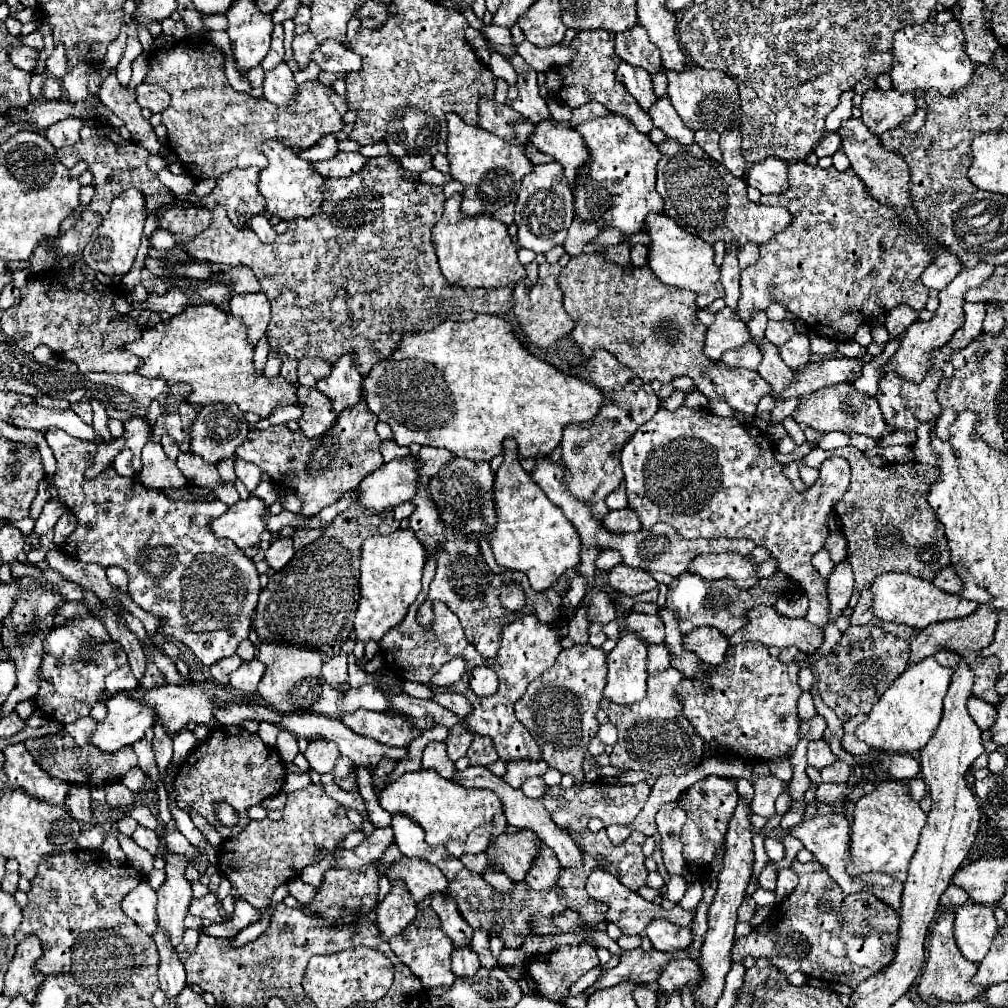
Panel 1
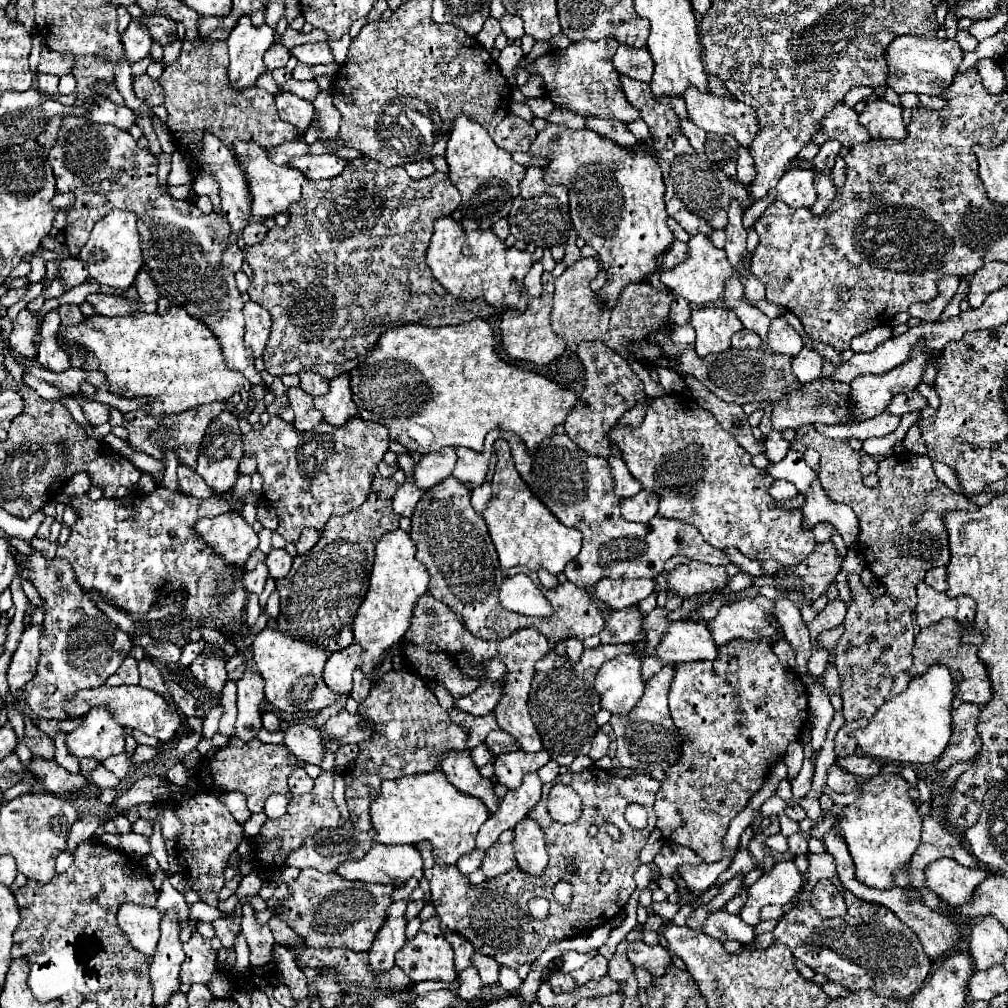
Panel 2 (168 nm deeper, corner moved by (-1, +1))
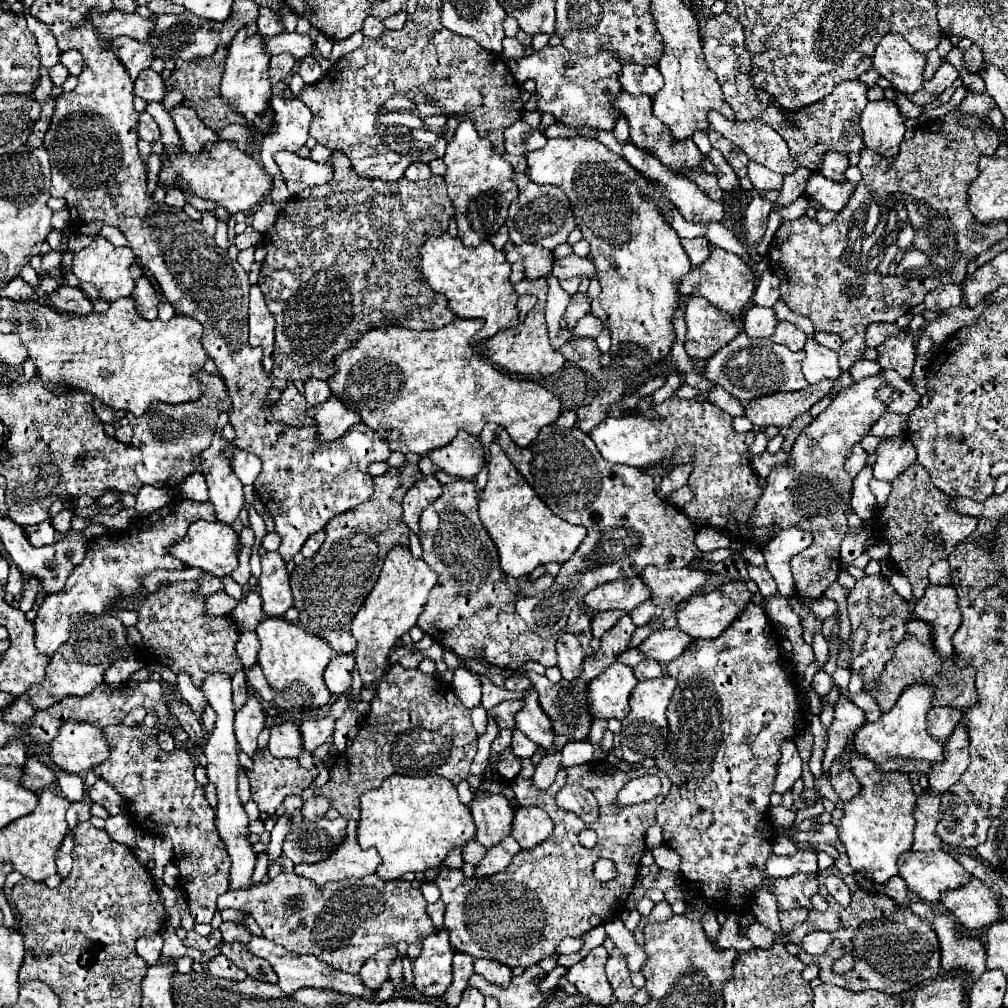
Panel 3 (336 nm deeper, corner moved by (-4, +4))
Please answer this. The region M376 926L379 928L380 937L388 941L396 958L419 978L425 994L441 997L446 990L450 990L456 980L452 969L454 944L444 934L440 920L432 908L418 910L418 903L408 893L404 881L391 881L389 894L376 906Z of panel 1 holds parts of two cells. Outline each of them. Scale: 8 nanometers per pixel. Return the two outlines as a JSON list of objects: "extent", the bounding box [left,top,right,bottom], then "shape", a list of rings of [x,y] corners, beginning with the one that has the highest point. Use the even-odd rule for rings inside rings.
[{"extent":[376,881,418,941],"shape":[[[391,881],[391,890],[376,906],[376,926],[385,941],[402,933],[418,913],[418,903],[408,893],[404,881]]]},{"extent":[388,908,456,997],"shape":[[[432,908],[418,910],[410,925],[402,930],[402,933],[390,938],[388,943],[396,958],[399,958],[399,961],[408,966],[411,973],[419,978],[424,986],[425,994],[441,997],[446,990],[450,990],[456,980],[456,974],[452,969],[454,944],[444,934],[440,920]]]}]

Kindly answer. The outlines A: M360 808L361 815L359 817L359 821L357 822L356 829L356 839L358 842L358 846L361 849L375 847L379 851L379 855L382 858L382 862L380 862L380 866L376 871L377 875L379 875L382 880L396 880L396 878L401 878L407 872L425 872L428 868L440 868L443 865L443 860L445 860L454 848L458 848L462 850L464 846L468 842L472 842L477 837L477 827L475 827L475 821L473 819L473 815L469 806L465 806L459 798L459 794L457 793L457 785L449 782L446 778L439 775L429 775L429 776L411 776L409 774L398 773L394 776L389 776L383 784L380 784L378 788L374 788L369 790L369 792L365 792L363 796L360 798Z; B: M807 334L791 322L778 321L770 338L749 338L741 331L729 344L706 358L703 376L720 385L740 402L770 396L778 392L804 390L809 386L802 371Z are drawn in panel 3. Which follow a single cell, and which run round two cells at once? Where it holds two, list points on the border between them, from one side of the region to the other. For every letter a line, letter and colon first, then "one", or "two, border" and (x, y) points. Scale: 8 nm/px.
A: one
B: two, border (769, 339), (786, 345), (793, 351), (803, 350)

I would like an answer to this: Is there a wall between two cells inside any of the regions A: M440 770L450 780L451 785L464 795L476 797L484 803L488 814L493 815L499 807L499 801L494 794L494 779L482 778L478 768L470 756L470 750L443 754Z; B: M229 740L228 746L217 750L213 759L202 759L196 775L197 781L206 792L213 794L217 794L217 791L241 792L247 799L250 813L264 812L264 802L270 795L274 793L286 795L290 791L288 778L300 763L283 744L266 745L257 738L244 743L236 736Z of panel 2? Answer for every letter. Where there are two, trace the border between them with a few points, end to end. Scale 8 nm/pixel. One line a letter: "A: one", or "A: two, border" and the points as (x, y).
A: one
B: one

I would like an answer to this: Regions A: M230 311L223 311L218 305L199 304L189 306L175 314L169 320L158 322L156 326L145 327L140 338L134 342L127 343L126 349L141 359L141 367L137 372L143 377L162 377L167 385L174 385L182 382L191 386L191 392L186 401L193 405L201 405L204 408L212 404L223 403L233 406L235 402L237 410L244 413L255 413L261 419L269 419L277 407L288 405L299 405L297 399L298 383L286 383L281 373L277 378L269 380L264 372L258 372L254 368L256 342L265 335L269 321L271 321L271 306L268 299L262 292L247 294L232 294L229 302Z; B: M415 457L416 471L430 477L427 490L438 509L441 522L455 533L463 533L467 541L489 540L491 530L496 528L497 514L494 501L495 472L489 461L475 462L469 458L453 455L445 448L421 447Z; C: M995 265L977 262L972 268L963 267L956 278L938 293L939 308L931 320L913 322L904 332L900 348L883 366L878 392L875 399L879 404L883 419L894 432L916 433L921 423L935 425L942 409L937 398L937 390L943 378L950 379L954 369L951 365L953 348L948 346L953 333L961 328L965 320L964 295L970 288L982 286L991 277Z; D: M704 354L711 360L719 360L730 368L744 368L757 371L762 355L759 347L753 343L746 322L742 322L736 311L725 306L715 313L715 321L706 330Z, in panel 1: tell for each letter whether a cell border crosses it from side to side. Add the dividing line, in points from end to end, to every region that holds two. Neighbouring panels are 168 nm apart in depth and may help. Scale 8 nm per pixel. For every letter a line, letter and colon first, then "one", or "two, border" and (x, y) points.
A: two, border (229, 312), (242, 320), (246, 328), (247, 338), (253, 345)
B: two, border (454, 455), (442, 466), (430, 477)
C: two, border (947, 344), (935, 347), (929, 353), (927, 371), (917, 383), (893, 372), (884, 373)
D: two, border (752, 341), (748, 341), (734, 349), (728, 349), (719, 358)

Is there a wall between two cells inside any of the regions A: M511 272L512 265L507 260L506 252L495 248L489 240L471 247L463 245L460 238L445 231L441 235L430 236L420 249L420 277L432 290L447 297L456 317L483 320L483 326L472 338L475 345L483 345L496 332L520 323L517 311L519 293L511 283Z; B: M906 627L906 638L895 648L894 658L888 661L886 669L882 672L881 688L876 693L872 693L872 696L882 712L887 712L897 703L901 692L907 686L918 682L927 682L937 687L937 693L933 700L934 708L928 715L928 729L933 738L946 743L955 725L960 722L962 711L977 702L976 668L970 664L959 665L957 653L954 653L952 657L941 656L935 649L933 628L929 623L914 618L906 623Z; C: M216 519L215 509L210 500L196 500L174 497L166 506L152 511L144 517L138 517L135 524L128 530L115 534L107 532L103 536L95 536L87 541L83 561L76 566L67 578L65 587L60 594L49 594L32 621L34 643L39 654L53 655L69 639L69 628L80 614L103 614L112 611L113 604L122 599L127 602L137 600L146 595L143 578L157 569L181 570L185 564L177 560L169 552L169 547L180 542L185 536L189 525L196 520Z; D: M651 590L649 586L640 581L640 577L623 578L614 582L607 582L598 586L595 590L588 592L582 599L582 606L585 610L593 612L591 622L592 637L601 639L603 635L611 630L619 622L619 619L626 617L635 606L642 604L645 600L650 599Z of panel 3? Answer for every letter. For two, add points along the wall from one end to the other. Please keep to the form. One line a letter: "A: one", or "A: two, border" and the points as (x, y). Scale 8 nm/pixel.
A: one
B: two, border (934, 707), (952, 706), (962, 710)
C: one
D: two, border (593, 612), (607, 609), (624, 609), (627, 612)

